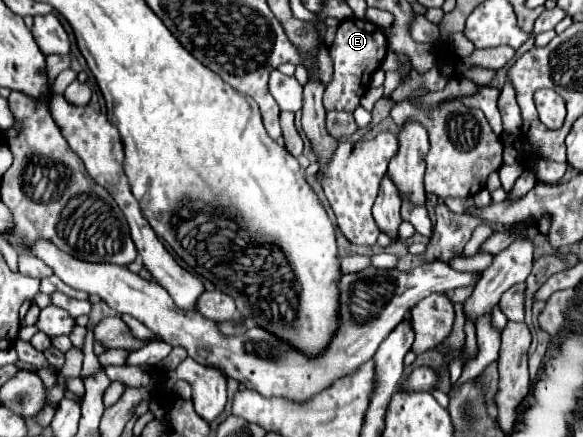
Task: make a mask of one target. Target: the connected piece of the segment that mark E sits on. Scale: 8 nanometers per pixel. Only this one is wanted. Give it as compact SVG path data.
M346 19L340 23L334 43L330 47L330 59L334 63L334 79L326 85L324 107L326 111L354 113L360 105L360 97L368 87L370 75L380 67L386 55L386 37L380 27L364 19Z

